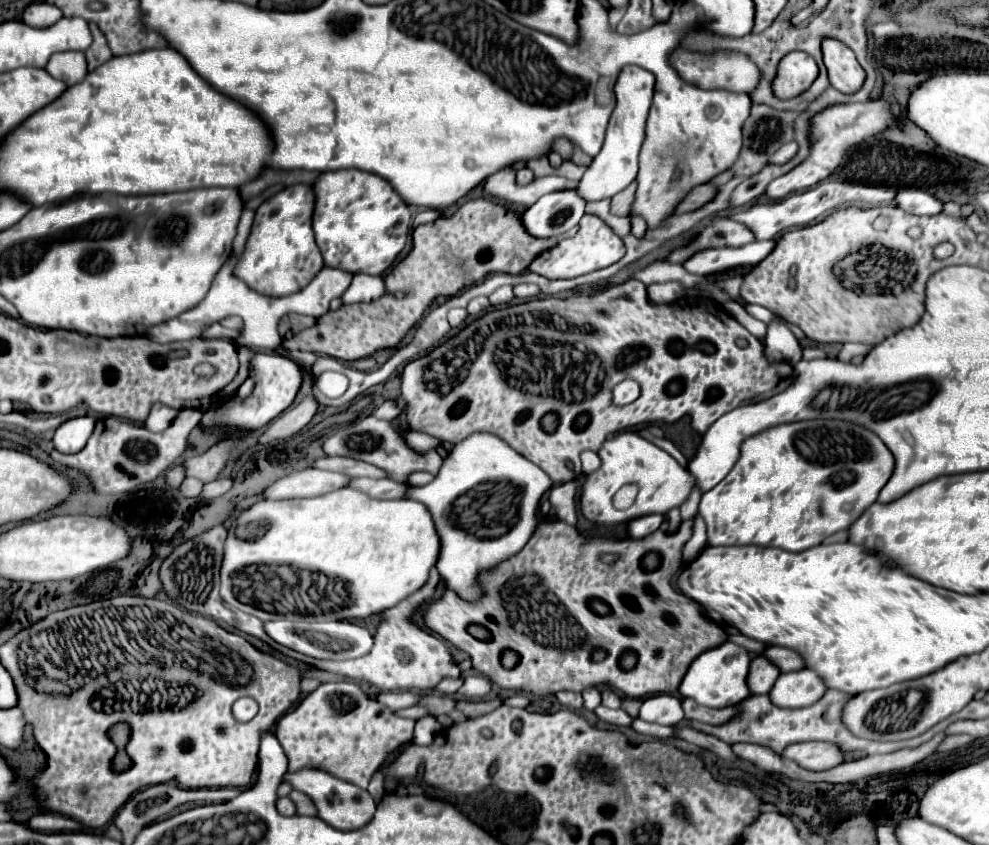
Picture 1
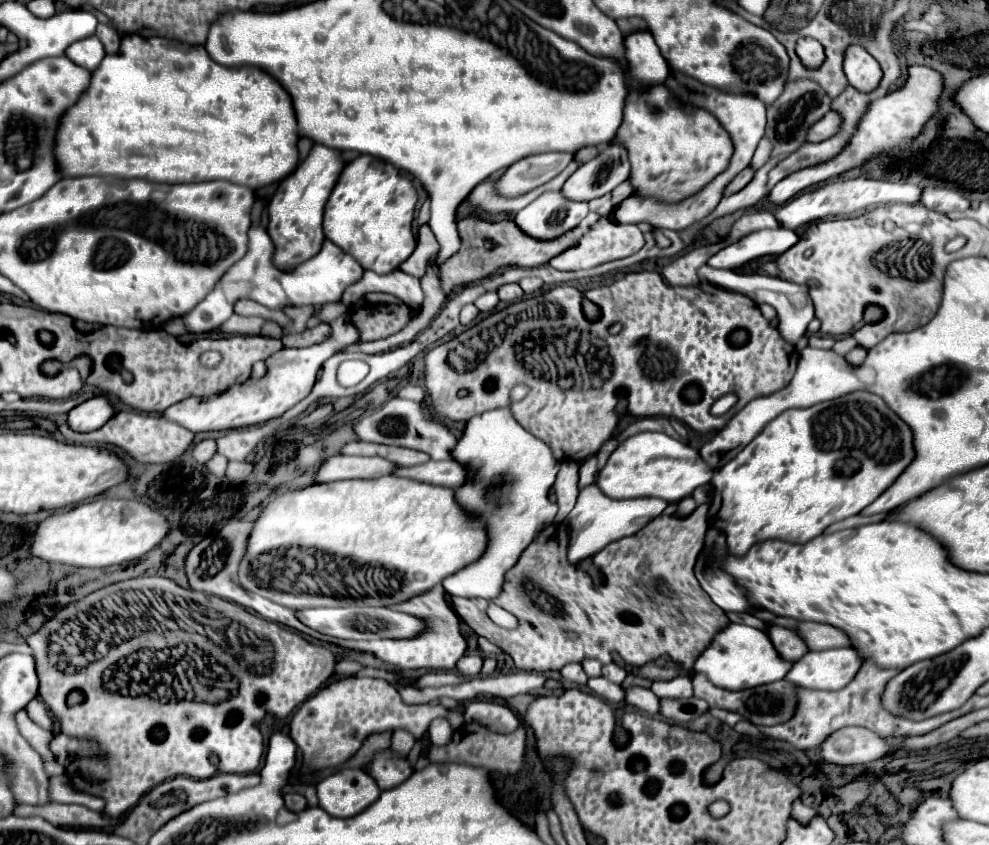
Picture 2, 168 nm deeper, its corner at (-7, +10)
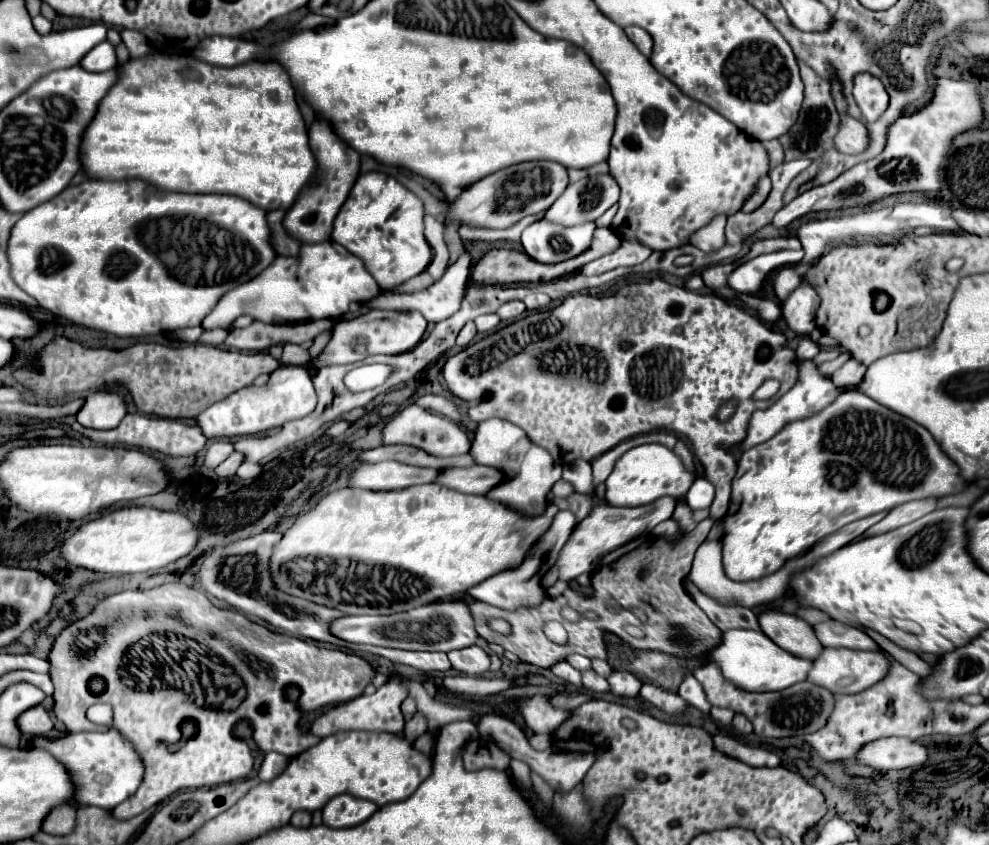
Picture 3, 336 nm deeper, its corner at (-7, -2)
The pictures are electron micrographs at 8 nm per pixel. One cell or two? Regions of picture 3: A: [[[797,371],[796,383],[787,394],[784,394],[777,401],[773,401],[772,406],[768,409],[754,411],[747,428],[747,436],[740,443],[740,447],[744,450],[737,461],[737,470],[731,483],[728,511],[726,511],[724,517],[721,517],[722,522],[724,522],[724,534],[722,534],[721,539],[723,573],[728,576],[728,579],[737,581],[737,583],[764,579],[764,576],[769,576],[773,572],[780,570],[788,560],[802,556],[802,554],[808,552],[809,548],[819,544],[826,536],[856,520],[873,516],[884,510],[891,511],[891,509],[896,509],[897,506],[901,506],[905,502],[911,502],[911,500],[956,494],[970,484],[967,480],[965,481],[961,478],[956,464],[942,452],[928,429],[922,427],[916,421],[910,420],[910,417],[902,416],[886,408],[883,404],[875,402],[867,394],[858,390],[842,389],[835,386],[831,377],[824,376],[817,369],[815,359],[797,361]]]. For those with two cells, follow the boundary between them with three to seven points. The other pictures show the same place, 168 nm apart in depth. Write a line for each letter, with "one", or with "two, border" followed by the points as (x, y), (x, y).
A: two, border (845, 390), (819, 411), (807, 417), (790, 421), (765, 441), (743, 448)

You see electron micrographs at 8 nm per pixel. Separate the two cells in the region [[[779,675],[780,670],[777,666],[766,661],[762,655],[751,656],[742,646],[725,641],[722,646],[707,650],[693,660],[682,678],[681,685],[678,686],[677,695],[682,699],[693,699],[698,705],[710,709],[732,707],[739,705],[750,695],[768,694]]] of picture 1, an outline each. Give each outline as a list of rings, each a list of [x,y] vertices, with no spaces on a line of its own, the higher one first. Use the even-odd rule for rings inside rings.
[[[725,641],[722,646],[707,650],[693,660],[685,677],[682,678],[681,685],[678,686],[677,695],[682,699],[693,699],[698,705],[710,709],[739,705],[745,697],[750,696],[746,682],[750,662],[751,654],[745,648]]]
[[[762,655],[751,656],[748,676],[746,679],[748,690],[751,696],[768,694],[777,681],[780,670],[777,666],[771,664],[762,658]]]

